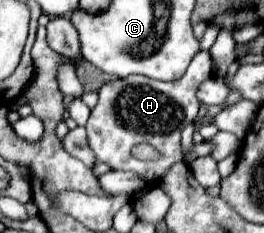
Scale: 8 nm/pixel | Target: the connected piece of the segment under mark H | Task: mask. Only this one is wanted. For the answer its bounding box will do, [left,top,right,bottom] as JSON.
[85,51,211,187]

